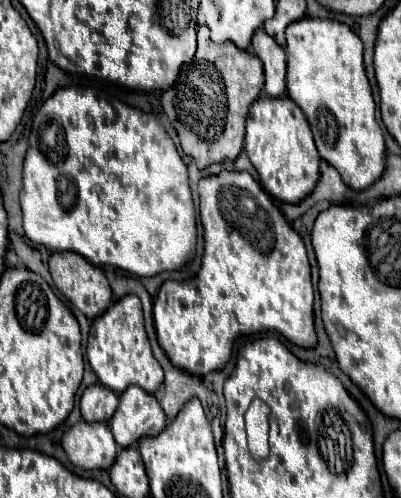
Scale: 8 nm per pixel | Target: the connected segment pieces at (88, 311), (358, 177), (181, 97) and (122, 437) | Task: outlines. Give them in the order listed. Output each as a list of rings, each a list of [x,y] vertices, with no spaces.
[[[61,251],[61,253],[53,253],[49,259],[49,271],[53,277],[53,283],[57,285],[57,289],[79,309],[87,315],[87,319],[95,319],[99,317],[109,305],[111,305],[111,285],[103,273],[101,267],[89,265],[89,261],[85,261],[85,257],[81,257],[79,253],[69,253],[69,251]]]
[[[303,17],[285,31],[287,93],[305,113],[319,155],[331,163],[343,181],[361,191],[383,175],[385,143],[375,119],[375,101],[363,67],[363,43],[343,23]]]
[[[199,27],[197,31],[197,53],[191,63],[185,63],[177,75],[177,81],[161,95],[161,107],[173,127],[177,129],[177,135],[181,139],[183,153],[191,155],[193,161],[197,163],[199,169],[205,169],[213,163],[225,161],[225,159],[235,159],[239,151],[243,149],[243,139],[245,139],[245,117],[249,105],[259,97],[263,89],[263,65],[261,59],[245,49],[239,49],[233,43],[227,45],[217,45],[209,37],[209,27]]]
[[[131,385],[119,395],[119,407],[109,427],[119,447],[131,447],[139,437],[161,433],[165,423],[167,417],[157,399],[141,387]]]

